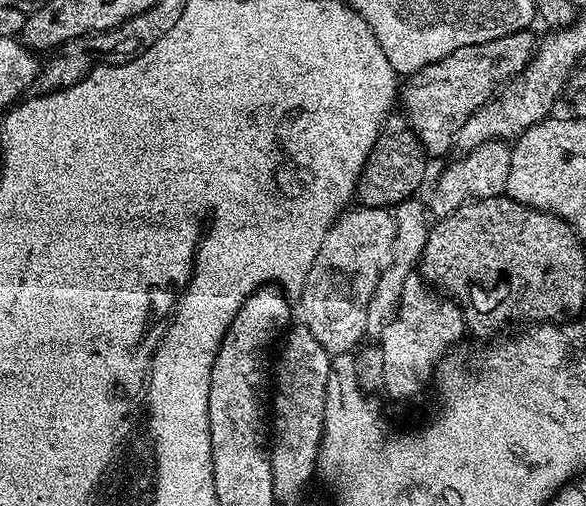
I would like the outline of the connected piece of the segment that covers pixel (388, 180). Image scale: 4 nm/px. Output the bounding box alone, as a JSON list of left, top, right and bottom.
[355,111,430,210]

